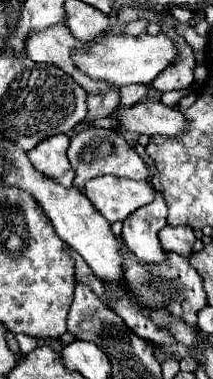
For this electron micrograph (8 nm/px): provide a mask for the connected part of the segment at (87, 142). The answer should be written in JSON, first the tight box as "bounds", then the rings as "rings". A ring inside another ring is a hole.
{"bounds":[66,128,148,192],"rings":[[[86,128],[80,134],[76,134],[70,140],[70,148],[66,152],[70,166],[74,168],[76,176],[74,176],[74,188],[78,188],[80,192],[84,192],[84,184],[90,178],[96,176],[118,176],[118,178],[134,178],[134,180],[142,180],[148,178],[148,166],[144,164],[144,160],[136,154],[136,150],[116,132],[116,130],[104,130],[104,128]]]}

